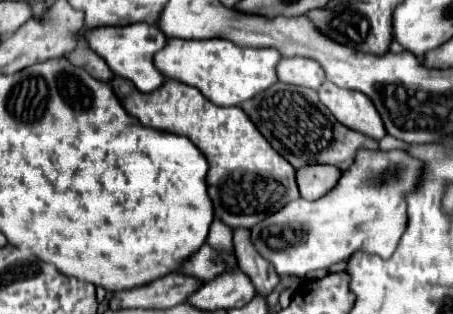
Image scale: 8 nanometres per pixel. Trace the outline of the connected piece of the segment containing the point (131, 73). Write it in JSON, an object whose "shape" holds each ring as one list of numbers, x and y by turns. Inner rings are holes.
{"shape":[[129,24,123,28,89,28,85,30,87,46,95,50,111,68,113,74,131,80,139,92,153,92,163,84,163,74,153,66,153,56,167,44,167,36,157,26,149,24]]}

